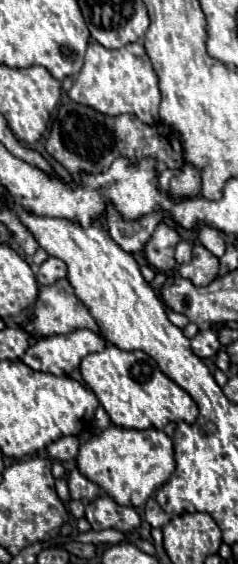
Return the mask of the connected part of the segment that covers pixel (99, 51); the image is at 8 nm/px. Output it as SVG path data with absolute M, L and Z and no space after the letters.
M91 43L85 53L85 65L77 75L69 97L85 107L91 107L103 115L123 115L131 113L139 117L145 125L159 123L159 87L157 75L141 43L127 43L121 49L105 49L99 43Z

